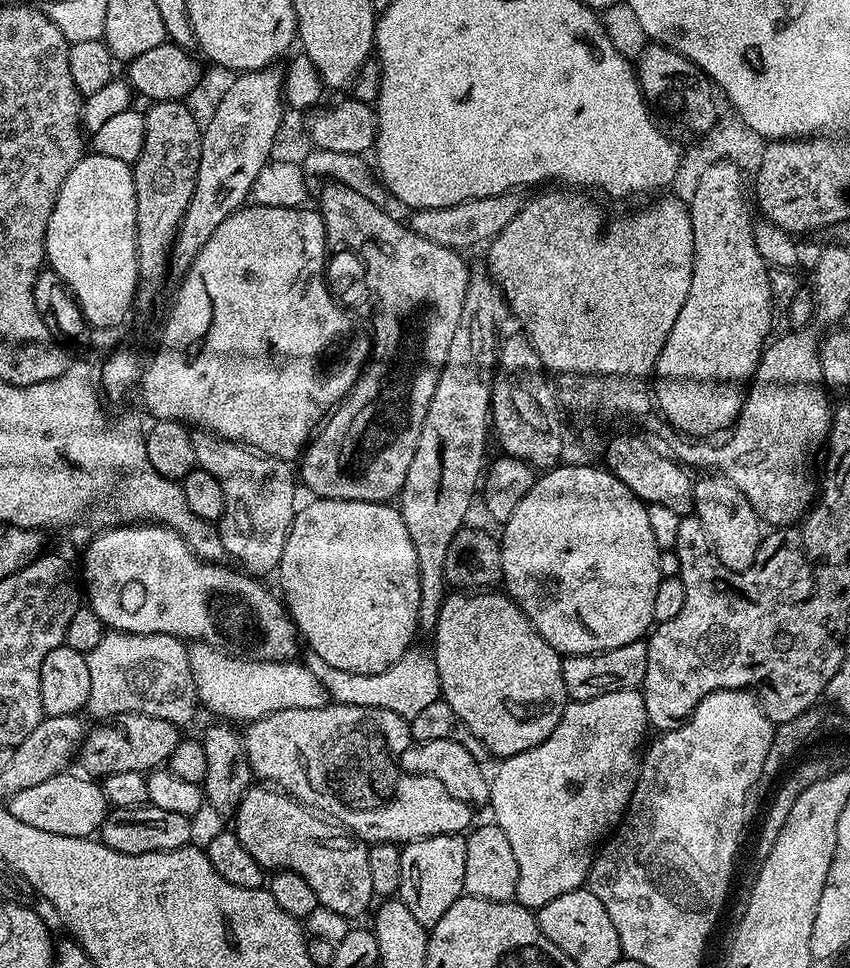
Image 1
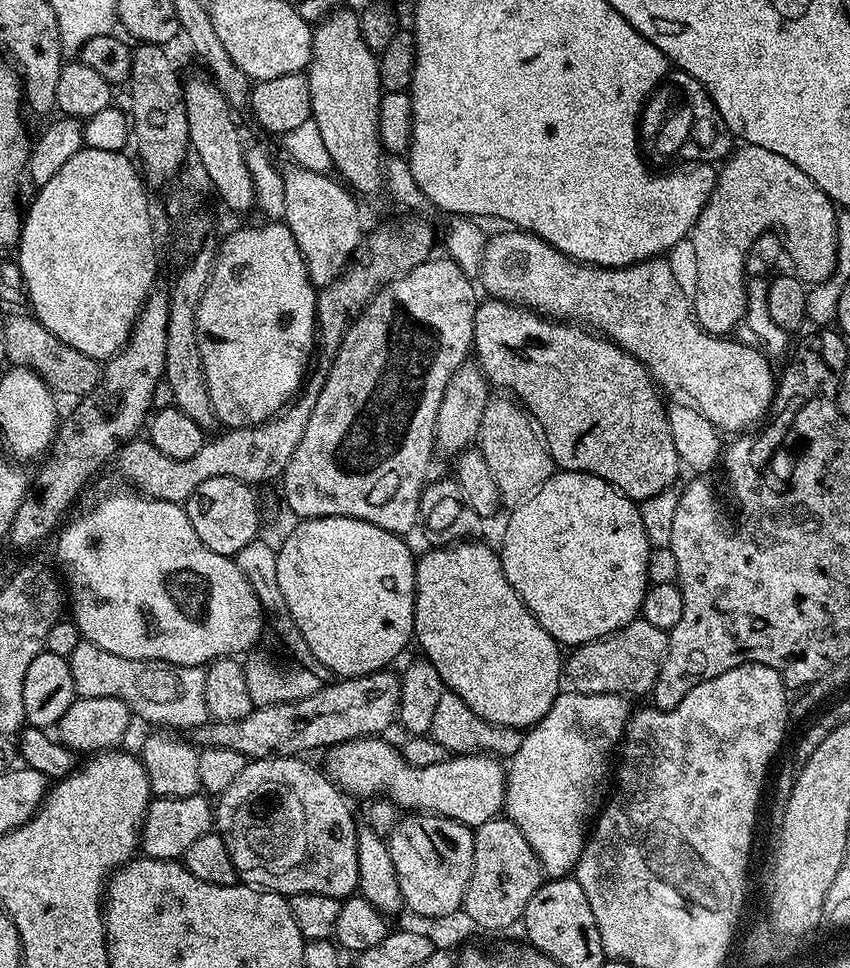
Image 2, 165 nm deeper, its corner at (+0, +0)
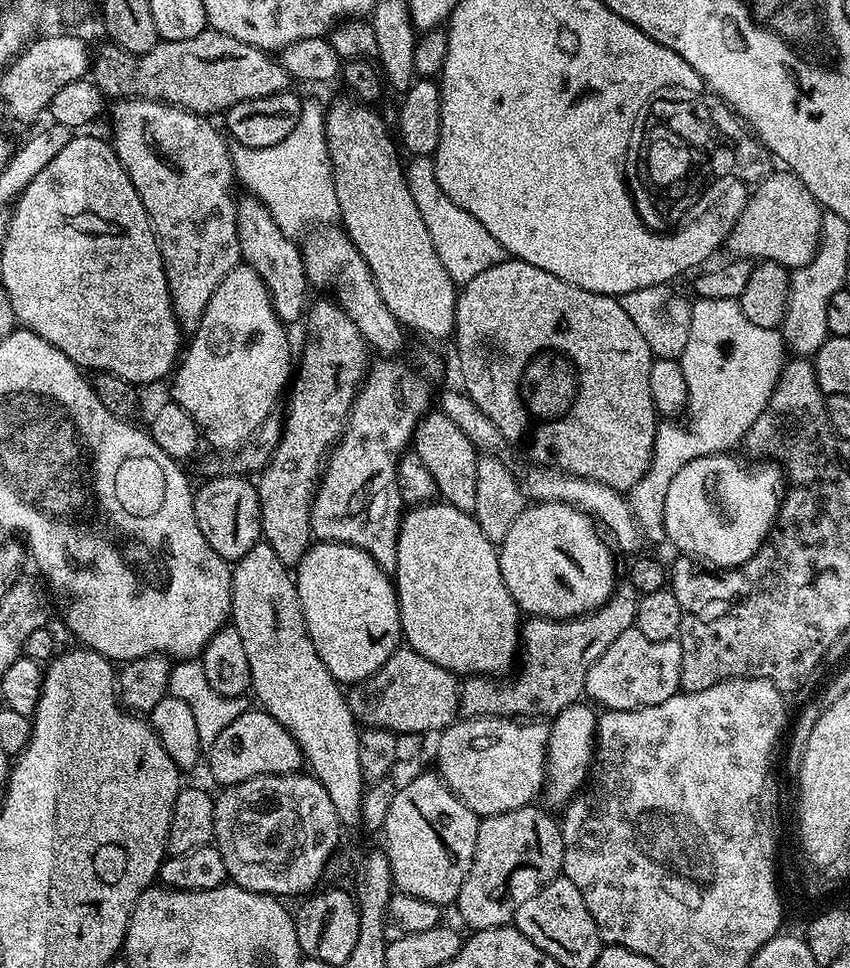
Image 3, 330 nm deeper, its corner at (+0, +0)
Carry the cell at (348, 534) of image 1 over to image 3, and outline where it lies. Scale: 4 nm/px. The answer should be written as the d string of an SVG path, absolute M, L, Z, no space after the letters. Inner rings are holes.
M316 542L295 565L294 579L310 642L341 685L351 686L373 676L401 647L396 585L370 554L349 544Z

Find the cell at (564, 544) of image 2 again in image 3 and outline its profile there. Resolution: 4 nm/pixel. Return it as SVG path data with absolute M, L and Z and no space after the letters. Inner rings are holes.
M557 500L529 503L524 511L518 514L518 518L514 518L510 530L506 530L506 538L499 541L498 551L500 573L506 582L506 590L510 590L521 613L529 617L573 620L575 616L584 616L587 612L601 608L612 597L612 590L618 583L616 564L612 561L613 549L609 541L602 535L596 521L575 504Z

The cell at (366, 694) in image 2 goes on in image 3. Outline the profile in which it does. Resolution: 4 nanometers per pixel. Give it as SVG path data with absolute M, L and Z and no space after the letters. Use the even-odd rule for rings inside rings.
M401 646L373 676L351 685L346 692L354 718L370 728L385 728L397 734L439 734L457 719L460 711L460 680L413 648Z

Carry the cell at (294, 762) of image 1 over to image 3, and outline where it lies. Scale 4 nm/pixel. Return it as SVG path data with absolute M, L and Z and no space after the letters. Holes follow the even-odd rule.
M483 716L477 720L460 718L439 733L435 767L438 769L440 779L475 816L483 818L526 808L535 801L532 799L536 795L538 797L541 795L546 783L548 730L547 723L529 722L524 718L506 716Z

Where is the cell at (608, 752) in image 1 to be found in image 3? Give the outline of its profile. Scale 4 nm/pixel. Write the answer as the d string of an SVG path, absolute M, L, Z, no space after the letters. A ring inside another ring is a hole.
M584 702L566 706L551 721L548 730L548 759L546 761L546 783L542 789L543 795L557 806L563 806L585 787L589 771L592 767L592 757L596 751L597 713L587 708Z

